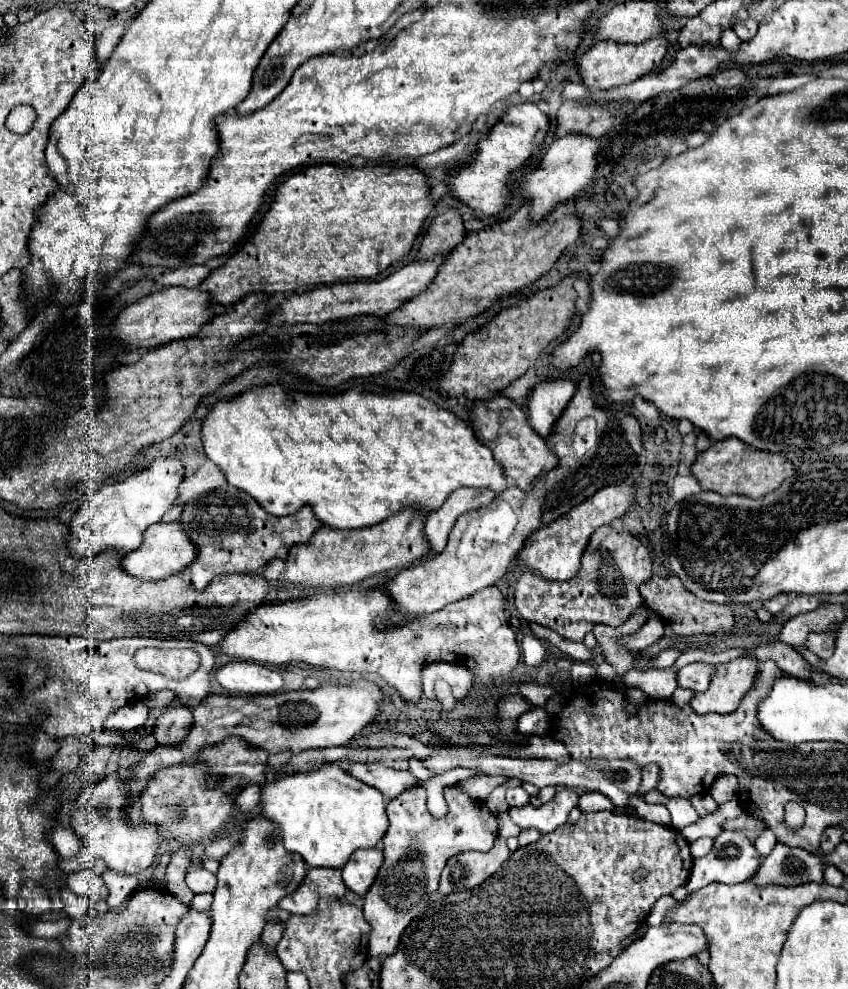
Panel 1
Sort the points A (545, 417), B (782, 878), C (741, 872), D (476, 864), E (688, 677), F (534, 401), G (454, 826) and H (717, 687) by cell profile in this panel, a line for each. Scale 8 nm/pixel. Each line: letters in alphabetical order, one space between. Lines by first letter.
A F
B
C
D
E
G
H

